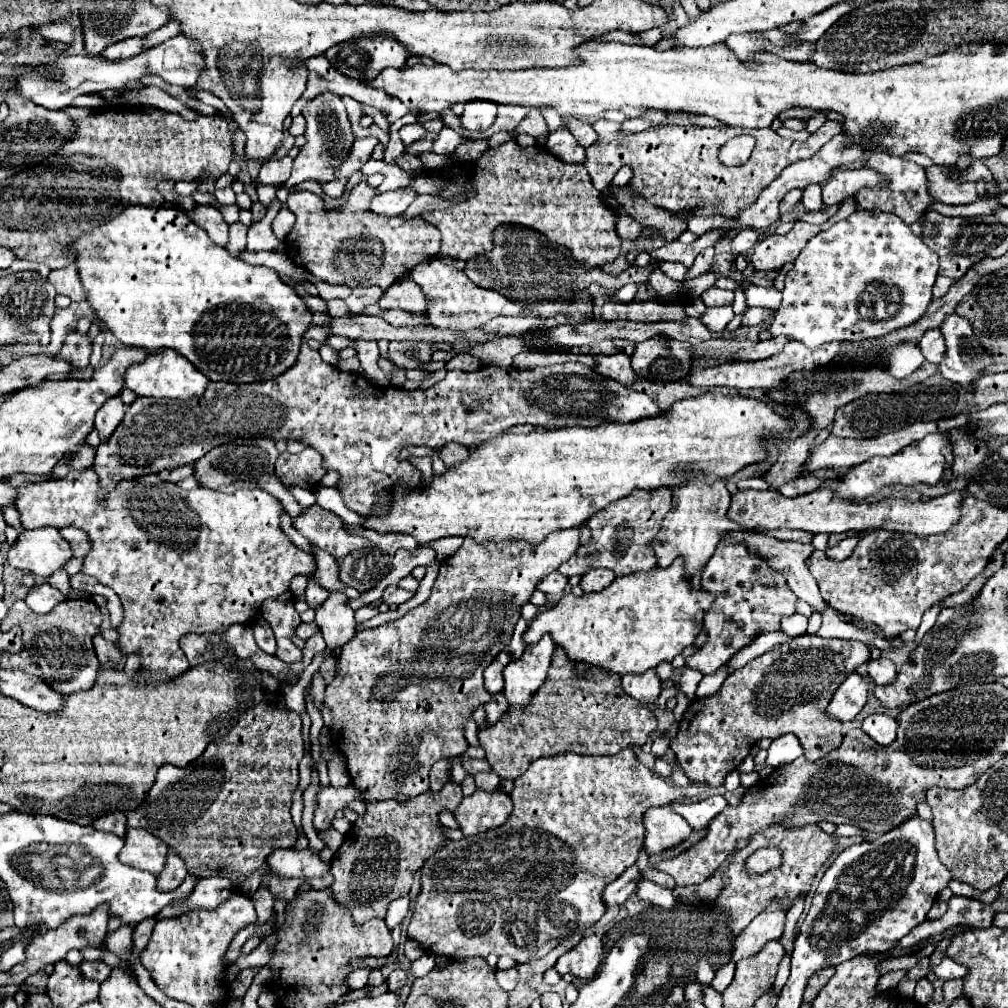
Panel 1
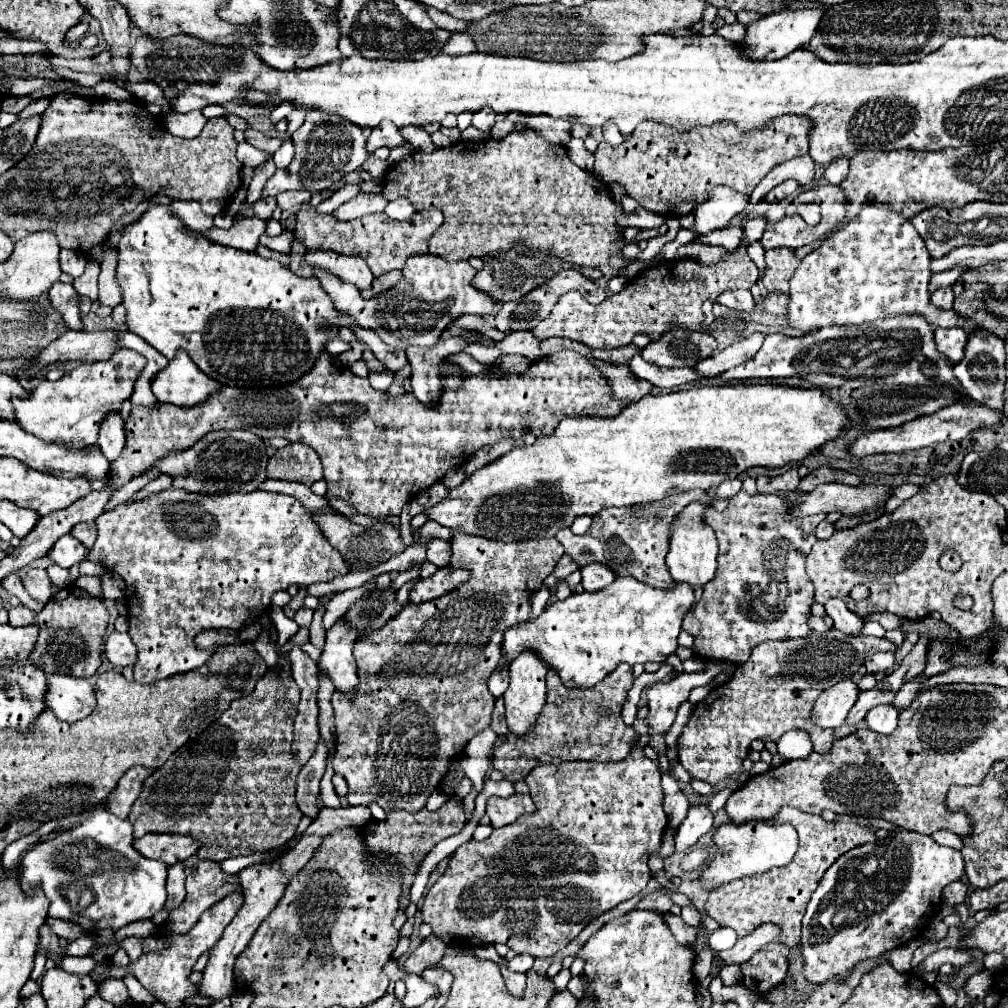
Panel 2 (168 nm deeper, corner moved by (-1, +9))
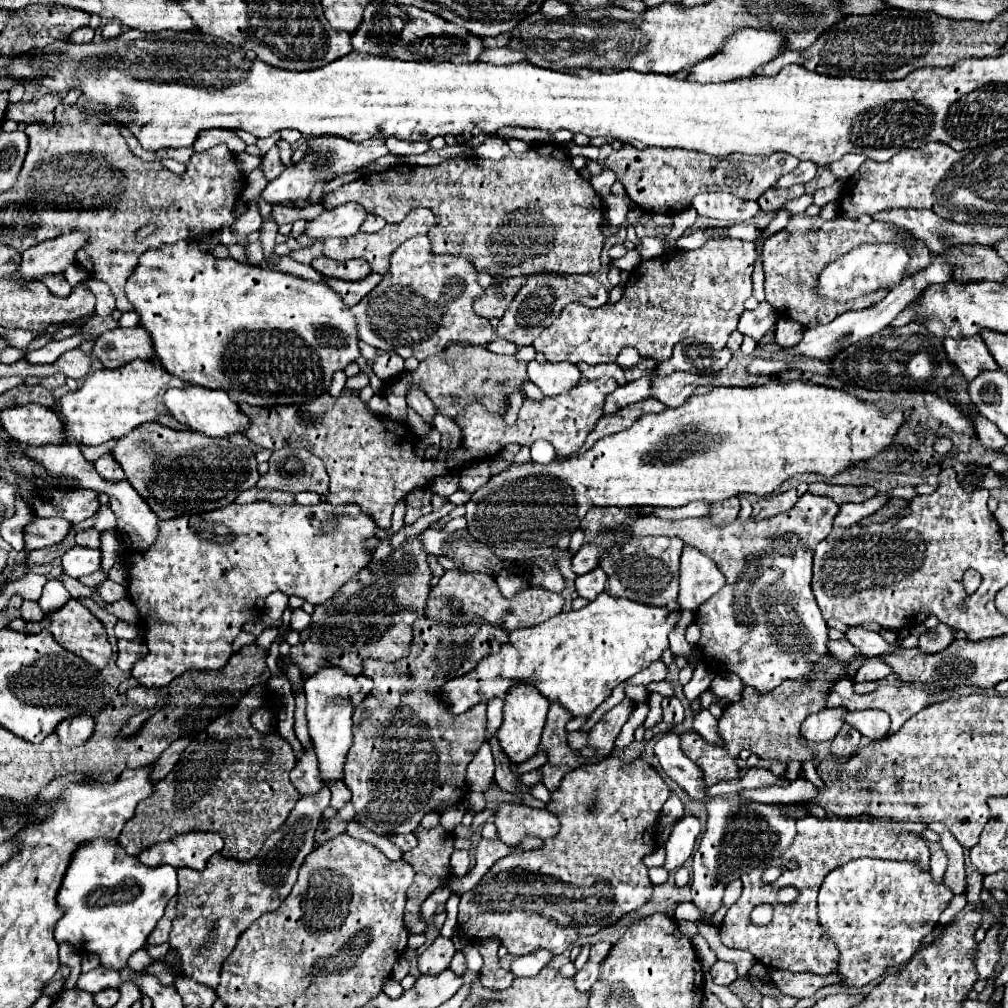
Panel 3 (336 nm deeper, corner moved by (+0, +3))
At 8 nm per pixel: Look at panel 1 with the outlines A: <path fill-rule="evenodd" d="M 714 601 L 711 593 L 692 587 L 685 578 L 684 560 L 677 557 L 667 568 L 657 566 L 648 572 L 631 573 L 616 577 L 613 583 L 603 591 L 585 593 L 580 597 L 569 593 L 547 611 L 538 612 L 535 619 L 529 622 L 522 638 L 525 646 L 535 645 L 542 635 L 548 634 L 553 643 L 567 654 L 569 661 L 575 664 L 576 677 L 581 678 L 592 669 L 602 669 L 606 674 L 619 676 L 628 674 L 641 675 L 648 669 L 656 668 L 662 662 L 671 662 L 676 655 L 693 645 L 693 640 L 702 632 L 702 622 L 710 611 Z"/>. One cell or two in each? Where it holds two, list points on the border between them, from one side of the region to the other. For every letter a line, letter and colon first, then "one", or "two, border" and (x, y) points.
A: one

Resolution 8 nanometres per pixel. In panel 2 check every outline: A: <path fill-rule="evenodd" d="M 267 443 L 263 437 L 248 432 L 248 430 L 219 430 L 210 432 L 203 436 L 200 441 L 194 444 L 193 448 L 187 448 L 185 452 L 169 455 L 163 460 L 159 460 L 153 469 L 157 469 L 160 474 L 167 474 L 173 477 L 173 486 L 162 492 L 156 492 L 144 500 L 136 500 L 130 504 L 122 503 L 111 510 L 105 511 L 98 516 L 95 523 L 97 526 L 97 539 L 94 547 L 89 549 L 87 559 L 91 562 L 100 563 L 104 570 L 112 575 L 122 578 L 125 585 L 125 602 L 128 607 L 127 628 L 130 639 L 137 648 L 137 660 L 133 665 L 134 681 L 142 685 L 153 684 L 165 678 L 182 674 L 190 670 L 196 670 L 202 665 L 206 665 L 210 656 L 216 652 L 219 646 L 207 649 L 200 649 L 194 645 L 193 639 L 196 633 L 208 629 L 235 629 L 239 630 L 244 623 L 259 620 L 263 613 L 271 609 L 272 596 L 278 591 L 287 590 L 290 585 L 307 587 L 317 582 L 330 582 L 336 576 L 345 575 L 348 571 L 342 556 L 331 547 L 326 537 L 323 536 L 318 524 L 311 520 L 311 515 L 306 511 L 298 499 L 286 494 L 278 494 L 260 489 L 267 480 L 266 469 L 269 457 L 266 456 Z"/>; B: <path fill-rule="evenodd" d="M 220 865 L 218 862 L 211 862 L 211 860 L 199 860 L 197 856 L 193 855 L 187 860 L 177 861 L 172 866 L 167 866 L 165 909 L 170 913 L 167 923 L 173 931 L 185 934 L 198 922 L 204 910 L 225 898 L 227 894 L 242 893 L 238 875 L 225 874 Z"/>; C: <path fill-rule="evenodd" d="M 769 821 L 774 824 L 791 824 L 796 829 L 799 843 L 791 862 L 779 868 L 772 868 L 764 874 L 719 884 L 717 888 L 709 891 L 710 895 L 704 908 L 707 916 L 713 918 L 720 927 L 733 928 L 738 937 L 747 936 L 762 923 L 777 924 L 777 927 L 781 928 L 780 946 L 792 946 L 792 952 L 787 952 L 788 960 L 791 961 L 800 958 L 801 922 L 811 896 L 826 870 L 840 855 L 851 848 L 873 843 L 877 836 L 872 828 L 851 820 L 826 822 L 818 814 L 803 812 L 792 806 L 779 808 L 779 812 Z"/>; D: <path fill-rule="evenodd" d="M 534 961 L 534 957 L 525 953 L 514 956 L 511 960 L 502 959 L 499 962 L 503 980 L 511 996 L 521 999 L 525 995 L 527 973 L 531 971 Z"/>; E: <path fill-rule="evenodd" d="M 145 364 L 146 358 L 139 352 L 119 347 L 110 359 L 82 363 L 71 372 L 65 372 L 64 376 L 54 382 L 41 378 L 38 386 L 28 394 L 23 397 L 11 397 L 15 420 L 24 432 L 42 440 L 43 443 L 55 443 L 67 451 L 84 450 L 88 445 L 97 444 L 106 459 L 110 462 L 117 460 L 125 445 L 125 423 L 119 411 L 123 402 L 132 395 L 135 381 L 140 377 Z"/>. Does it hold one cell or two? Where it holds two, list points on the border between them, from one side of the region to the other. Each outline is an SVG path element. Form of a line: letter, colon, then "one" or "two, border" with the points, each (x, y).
A: two, border (172, 486), (202, 493), (245, 492), (259, 488)
B: two, border (183, 860), (185, 896), (176, 907), (169, 911)
C: one
D: two, border (507, 961), (506, 966), (510, 970), (526, 973)
E: two, border (118, 412), (110, 411), (103, 418), (98, 429), (97, 443)

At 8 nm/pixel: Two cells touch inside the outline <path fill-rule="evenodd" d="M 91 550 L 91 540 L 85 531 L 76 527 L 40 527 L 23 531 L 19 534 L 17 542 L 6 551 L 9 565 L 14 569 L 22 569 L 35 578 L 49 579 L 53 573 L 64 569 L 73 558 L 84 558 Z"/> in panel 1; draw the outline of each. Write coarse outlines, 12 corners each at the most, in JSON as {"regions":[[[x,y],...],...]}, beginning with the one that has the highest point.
{"regions":[[[54,527],[23,531],[9,565],[45,579],[74,558]],[[76,527],[59,530],[69,543],[74,558],[83,559],[91,550],[91,540]]]}

